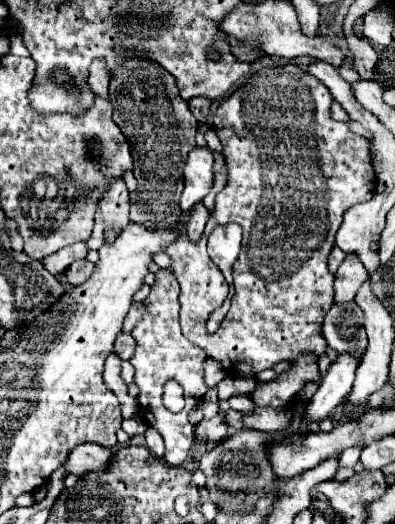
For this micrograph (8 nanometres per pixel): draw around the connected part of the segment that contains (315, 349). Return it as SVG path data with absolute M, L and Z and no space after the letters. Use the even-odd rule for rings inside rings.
M285 64L261 68L259 72L251 74L241 88L237 88L219 104L213 116L213 130L225 148L229 180L215 196L215 208L199 242L191 242L183 232L183 238L173 242L171 250L165 252L171 258L171 270L181 284L179 318L185 338L201 346L207 356L223 364L227 372L233 370L241 376L255 376L261 370L273 368L273 364L281 360L295 360L301 352L321 356L327 350L325 338L317 334L329 306L333 304L335 276L327 268L327 256L335 246L335 234L343 222L343 214L351 206L371 200L375 192L375 170L371 164L369 140L353 134L345 122L335 122L329 110L331 102L333 98L327 86L303 72L297 64ZM229 222L237 222L243 228L241 254L233 264L235 296L223 326L219 326L215 334L209 334L205 323L211 312L219 308L223 296L227 296L227 284L208 256L205 244L215 226ZM261 276L279 276L279 280L267 282Z

